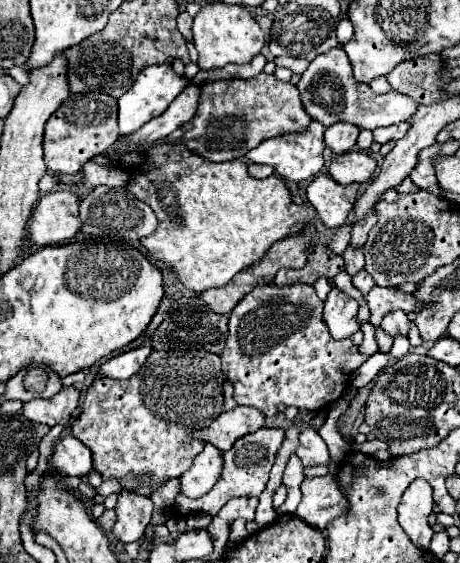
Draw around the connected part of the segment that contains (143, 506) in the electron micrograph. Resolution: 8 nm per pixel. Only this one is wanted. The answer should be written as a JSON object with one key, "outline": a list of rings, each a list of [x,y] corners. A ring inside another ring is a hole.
{"outline":[[[124,490],[118,494],[118,504],[116,504],[116,524],[114,524],[114,536],[128,544],[128,542],[134,542],[138,540],[146,526],[150,524],[150,518],[152,518],[152,500],[142,496],[142,494],[136,494],[132,490]]]}

